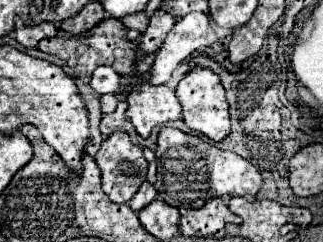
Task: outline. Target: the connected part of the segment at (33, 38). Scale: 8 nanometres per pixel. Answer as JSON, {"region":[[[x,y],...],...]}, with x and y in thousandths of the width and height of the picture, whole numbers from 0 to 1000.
{"region":[[[50,70],[50,169],[74,186],[80,202],[105,202],[130,161],[167,153],[173,145],[173,103],[167,95],[130,95],[130,103],[74,103],[62,70]]]}

